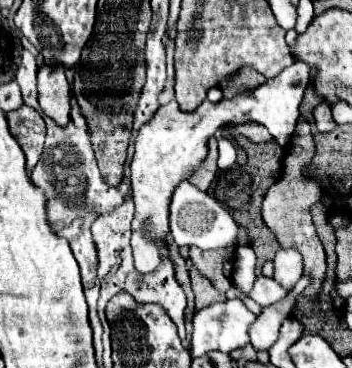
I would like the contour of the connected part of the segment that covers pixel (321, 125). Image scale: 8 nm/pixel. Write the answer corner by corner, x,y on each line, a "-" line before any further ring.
321,103
313,109
313,119
315,119
315,125
319,129
319,133
327,133
331,125
335,125
333,121
333,115
331,115
331,109
327,107
327,103

